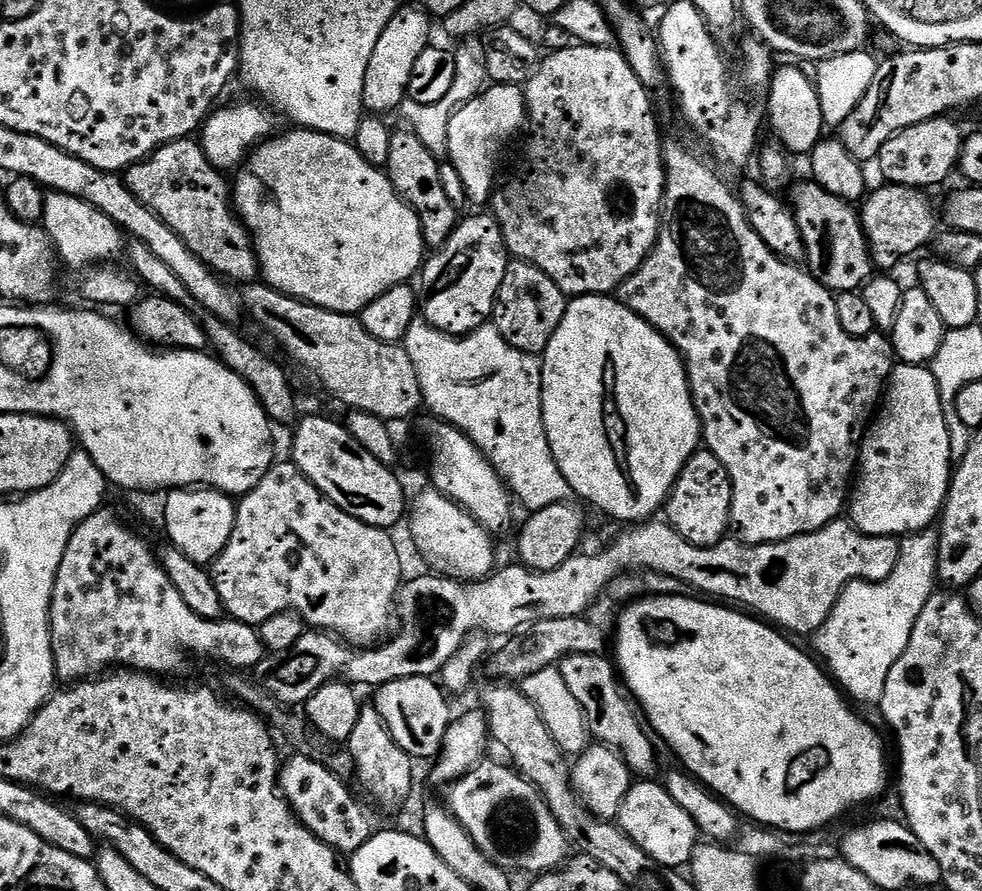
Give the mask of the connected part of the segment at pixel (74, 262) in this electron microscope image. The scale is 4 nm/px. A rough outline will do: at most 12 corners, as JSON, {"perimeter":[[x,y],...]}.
{"perimeter":[[48,192],[42,227],[59,259],[112,262],[125,233],[70,194]]}

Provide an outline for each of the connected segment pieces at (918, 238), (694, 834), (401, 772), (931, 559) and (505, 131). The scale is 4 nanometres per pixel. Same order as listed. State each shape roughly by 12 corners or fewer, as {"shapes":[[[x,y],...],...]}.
{"shapes":[[[885,183],[858,215],[877,269],[933,243],[929,193]],[[652,778],[633,783],[618,823],[645,857],[680,870],[694,818]],[[375,706],[361,707],[346,751],[355,783],[382,807],[412,792],[414,761]],[[935,531],[850,582],[814,633],[857,705],[879,705],[937,591]],[[492,84],[452,113],[447,159],[473,205],[489,203],[524,94]]]}

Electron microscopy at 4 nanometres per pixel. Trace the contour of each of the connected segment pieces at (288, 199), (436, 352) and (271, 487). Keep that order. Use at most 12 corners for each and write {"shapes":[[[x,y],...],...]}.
{"shapes":[[[297,127],[239,165],[263,283],[359,314],[426,259],[349,141]],[[413,320],[423,407],[528,510],[566,504],[541,361],[495,324]],[[276,462],[210,575],[231,619],[393,631],[400,556]]]}

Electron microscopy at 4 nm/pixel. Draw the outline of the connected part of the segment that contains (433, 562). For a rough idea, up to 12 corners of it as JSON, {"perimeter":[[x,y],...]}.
{"perimeter":[[435,490],[413,504],[412,544],[441,576],[491,576],[488,529]]}

